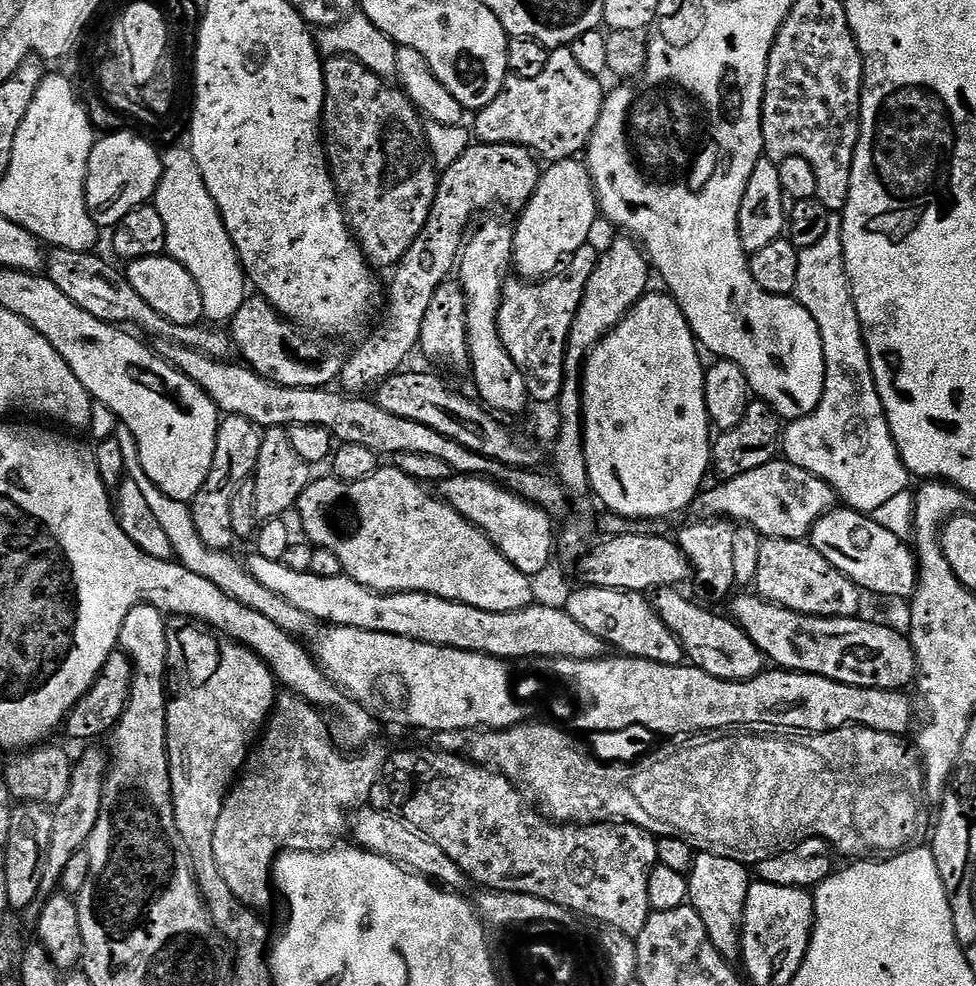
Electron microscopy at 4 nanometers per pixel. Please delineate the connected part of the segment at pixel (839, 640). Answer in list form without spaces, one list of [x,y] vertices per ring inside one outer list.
[[[737,595],[731,601],[731,619],[735,620],[741,630],[749,636],[762,650],[769,661],[772,660],[777,669],[789,672],[805,672],[822,678],[830,678],[834,682],[842,682],[846,686],[862,686],[863,688],[890,688],[904,690],[908,683],[915,681],[918,676],[916,655],[912,649],[912,641],[903,631],[895,632],[884,624],[871,624],[865,618],[822,618],[821,616],[807,616],[798,614],[794,610],[786,610],[777,604],[770,604],[761,596]]]

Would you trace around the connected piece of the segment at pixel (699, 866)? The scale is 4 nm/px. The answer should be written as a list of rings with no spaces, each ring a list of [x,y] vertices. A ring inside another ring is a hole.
[[[696,852],[692,861],[692,870],[687,873],[688,904],[702,918],[702,926],[706,926],[706,934],[710,934],[710,942],[714,942],[714,950],[722,954],[730,962],[741,959],[742,934],[744,933],[744,911],[746,910],[746,894],[750,883],[749,865],[734,862],[734,858],[718,858],[718,854]]]

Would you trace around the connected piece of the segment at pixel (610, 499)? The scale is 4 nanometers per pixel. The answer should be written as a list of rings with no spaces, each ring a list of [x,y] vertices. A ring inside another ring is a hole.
[[[649,291],[636,305],[618,322],[618,326],[608,336],[600,339],[599,344],[593,348],[584,362],[582,373],[582,406],[584,407],[584,449],[586,450],[586,466],[590,470],[591,495],[597,501],[605,504],[607,511],[613,516],[624,516],[633,522],[653,522],[652,520],[664,520],[667,516],[676,516],[679,512],[688,512],[692,503],[696,501],[702,489],[705,487],[704,475],[709,475],[712,462],[712,441],[714,428],[708,418],[706,410],[706,394],[704,393],[705,361],[700,361],[702,349],[692,332],[690,322],[686,314],[678,306],[676,299],[667,291]]]

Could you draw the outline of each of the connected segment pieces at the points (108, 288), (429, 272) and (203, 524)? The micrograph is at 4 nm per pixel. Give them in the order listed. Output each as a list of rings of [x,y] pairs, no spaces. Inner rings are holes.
[[[52,248],[46,256],[46,275],[49,280],[74,302],[74,306],[82,306],[86,314],[94,314],[94,318],[105,320],[108,324],[117,326],[132,326],[137,324],[141,333],[149,332],[160,340],[171,340],[174,344],[181,344],[190,350],[198,350],[212,360],[231,361],[234,356],[232,337],[223,327],[207,326],[203,323],[194,326],[178,326],[162,314],[158,314],[150,306],[146,306],[142,294],[130,286],[127,275],[115,268],[115,263],[107,264],[100,256],[95,256],[95,251],[79,252],[65,248]],[[144,331],[144,332],[143,332]],[[224,331],[224,332],[223,332]]]
[[[469,143],[466,154],[462,154],[462,158],[458,158],[454,165],[443,169],[443,172],[437,179],[430,218],[426,220],[426,226],[423,227],[422,233],[414,240],[414,244],[410,246],[410,249],[407,250],[406,254],[403,255],[393,269],[392,274],[394,276],[390,284],[390,300],[386,316],[371,336],[349,357],[347,355],[347,358],[344,360],[343,370],[336,379],[343,394],[367,395],[378,385],[382,384],[386,378],[401,371],[401,368],[405,365],[403,363],[408,356],[412,352],[415,353],[415,350],[419,347],[422,321],[426,318],[427,307],[430,306],[431,299],[434,298],[434,291],[437,290],[437,286],[444,284],[451,277],[449,276],[451,272],[453,275],[470,225],[477,217],[484,214],[479,214],[479,212],[484,212],[487,208],[492,208],[497,204],[500,208],[509,208],[513,214],[519,213],[530,202],[541,175],[541,161],[537,159],[529,148],[523,148],[517,144]]]
[[[224,416],[216,431],[214,442],[214,462],[210,466],[210,474],[206,474],[206,482],[202,490],[190,502],[194,526],[198,529],[198,538],[210,546],[210,550],[227,552],[234,544],[232,531],[234,522],[230,518],[230,510],[234,506],[234,494],[256,471],[258,452],[262,450],[264,433],[250,418],[241,416]]]

